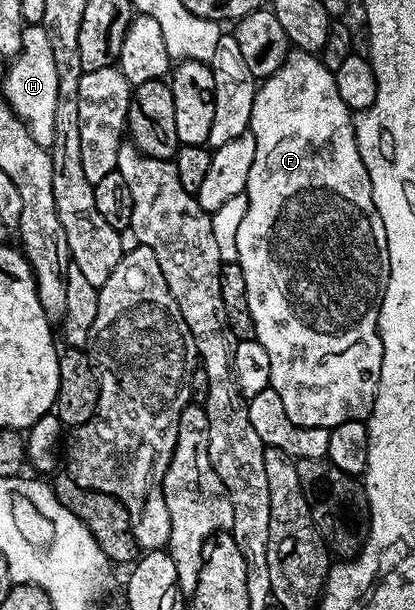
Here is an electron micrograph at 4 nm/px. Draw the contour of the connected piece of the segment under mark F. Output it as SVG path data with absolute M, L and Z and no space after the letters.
M293 49L282 68L278 68L278 72L274 72L257 85L248 129L254 136L254 164L250 164L250 176L244 185L248 203L246 216L242 216L242 224L238 224L236 261L240 263L242 276L246 276L250 316L256 325L255 341L260 342L262 348L266 348L266 356L270 356L270 388L278 392L282 408L286 408L286 416L290 416L290 420L299 426L331 428L343 422L367 419L374 408L382 372L384 349L380 339L380 301L390 276L390 256L386 244L386 228L374 204L368 169L366 164L362 164L358 152L353 111L349 110L346 104L342 104L342 96L338 96L335 73L327 70L317 55Z

